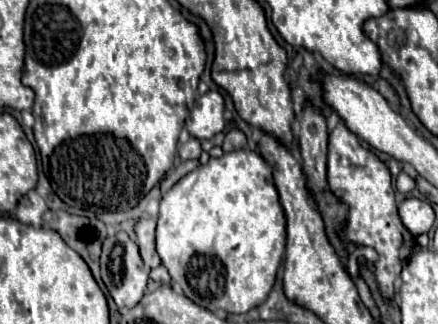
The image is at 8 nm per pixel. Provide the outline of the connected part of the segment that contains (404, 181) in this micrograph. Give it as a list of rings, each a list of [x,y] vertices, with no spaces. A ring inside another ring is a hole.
[[[400,171],[400,175],[396,177],[396,189],[402,191],[402,193],[410,193],[410,191],[414,191],[416,187],[418,187],[418,185],[414,183],[414,177],[410,177],[408,173]]]

